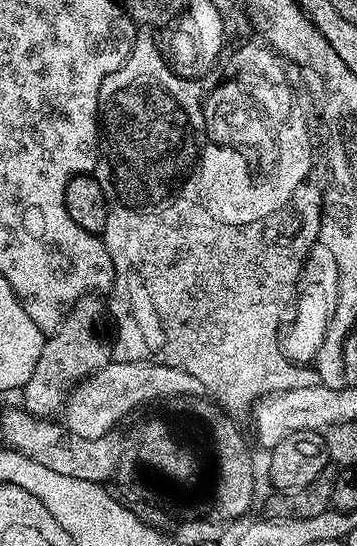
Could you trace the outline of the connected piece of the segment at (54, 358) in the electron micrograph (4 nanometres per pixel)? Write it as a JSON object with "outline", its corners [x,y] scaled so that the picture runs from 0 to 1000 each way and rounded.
{"outline":[[[230,546],[204,562],[204,570],[185,579],[160,606],[129,621],[120,641],[109,648],[109,663],[98,663],[98,685],[73,700],[64,712],[70,734],[64,745],[73,755],[106,766],[148,766],[182,745],[196,718],[227,698],[263,689],[289,668],[308,665],[311,645],[303,636],[283,632],[272,617],[269,579],[289,571],[289,557],[272,546]]]}

